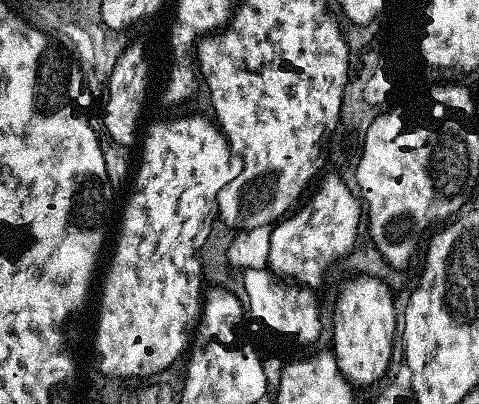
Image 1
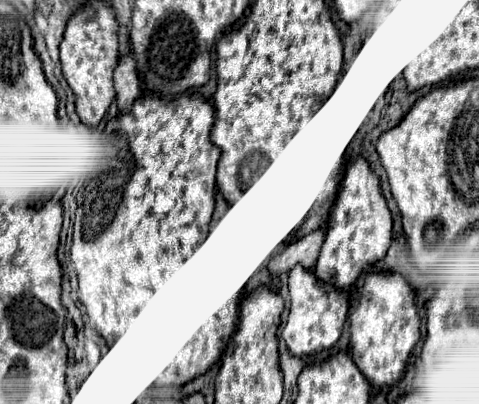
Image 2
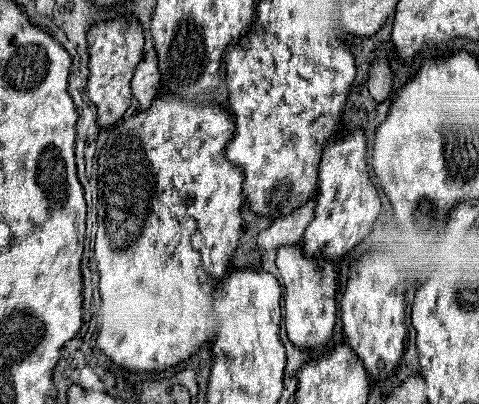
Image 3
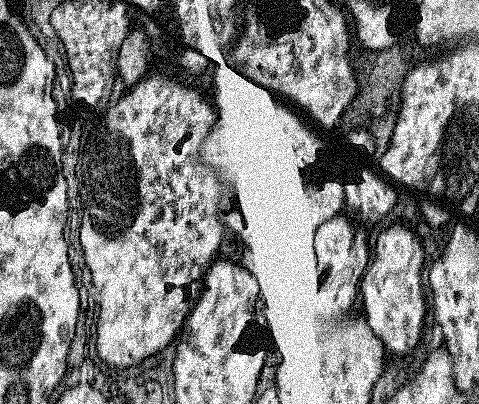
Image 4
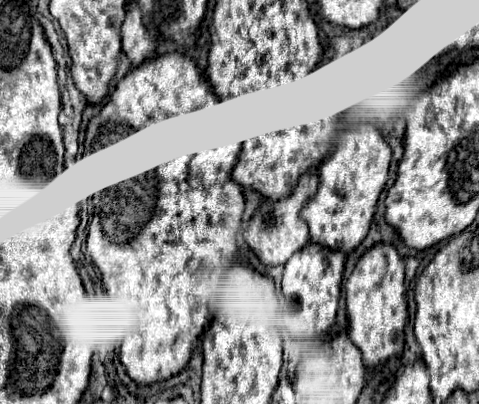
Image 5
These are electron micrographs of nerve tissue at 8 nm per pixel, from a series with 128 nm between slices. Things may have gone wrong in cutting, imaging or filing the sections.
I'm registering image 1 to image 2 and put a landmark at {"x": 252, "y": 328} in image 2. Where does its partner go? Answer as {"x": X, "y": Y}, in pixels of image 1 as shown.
{"x": 217, "y": 312}

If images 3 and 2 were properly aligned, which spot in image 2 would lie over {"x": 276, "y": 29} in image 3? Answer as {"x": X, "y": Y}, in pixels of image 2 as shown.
{"x": 268, "y": 22}

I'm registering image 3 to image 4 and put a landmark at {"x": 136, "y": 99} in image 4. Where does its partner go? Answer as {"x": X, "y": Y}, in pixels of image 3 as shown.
{"x": 152, "y": 105}

